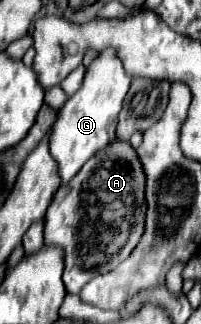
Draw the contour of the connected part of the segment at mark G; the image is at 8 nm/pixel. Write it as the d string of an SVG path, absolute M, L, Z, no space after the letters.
M113 48L99 52L97 58L87 66L81 88L67 98L63 108L59 110L57 122L51 128L51 154L59 164L61 184L67 184L79 168L99 150L103 150L115 138L117 116L123 106L123 98L131 86L131 76L125 72L123 62L115 56Z

